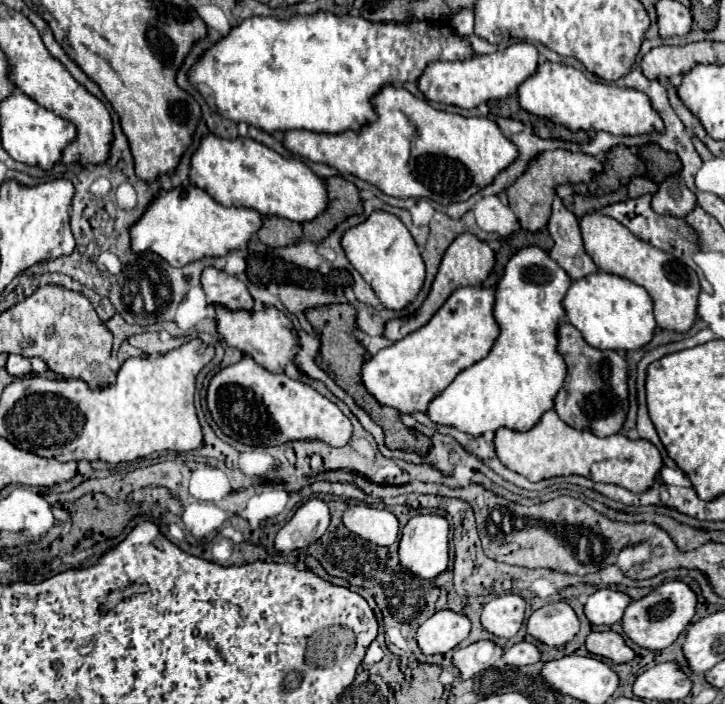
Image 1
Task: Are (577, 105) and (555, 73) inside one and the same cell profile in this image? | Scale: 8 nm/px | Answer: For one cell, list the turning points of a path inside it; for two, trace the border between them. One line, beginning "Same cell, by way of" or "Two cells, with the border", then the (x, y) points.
Same cell, by way of (566, 90)

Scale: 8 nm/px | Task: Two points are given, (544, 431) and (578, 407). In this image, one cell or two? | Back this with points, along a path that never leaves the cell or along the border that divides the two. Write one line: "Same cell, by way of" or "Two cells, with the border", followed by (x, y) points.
Two cells, with the border (554, 410), (566, 425), (574, 427), (574, 429), (592, 431), (598, 437), (609, 437), (610, 435), (621, 433)

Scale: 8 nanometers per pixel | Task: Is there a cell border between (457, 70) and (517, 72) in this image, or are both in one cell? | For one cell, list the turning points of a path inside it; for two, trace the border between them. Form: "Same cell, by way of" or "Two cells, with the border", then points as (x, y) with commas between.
Same cell, by way of (513, 76)

